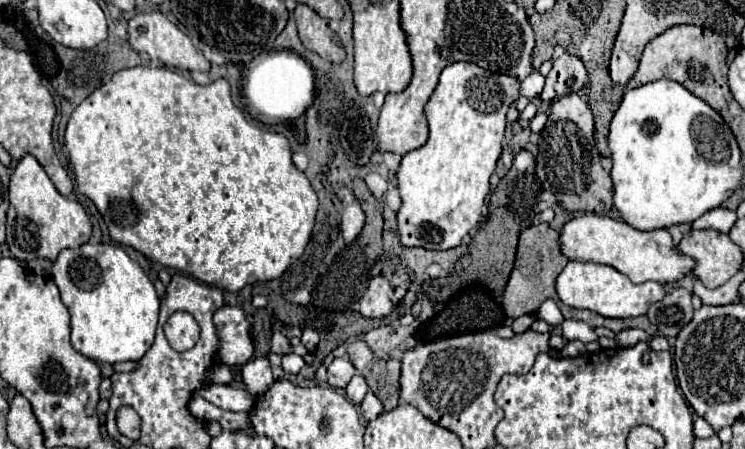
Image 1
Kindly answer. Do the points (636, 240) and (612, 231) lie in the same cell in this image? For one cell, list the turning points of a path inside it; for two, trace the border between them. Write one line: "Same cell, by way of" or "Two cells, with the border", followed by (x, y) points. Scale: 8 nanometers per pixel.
Same cell, by way of (622, 242)

